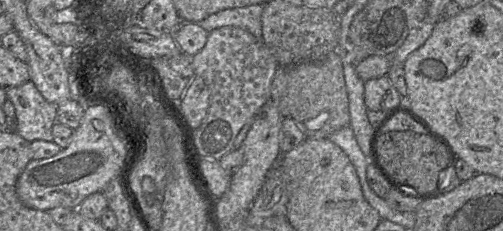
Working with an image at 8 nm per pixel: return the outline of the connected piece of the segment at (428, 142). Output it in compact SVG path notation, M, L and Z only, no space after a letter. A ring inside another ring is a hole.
M411 130L386 131L376 144L376 155L381 166L396 181L413 185L420 192L432 192L441 187L449 156L445 148L431 137Z

